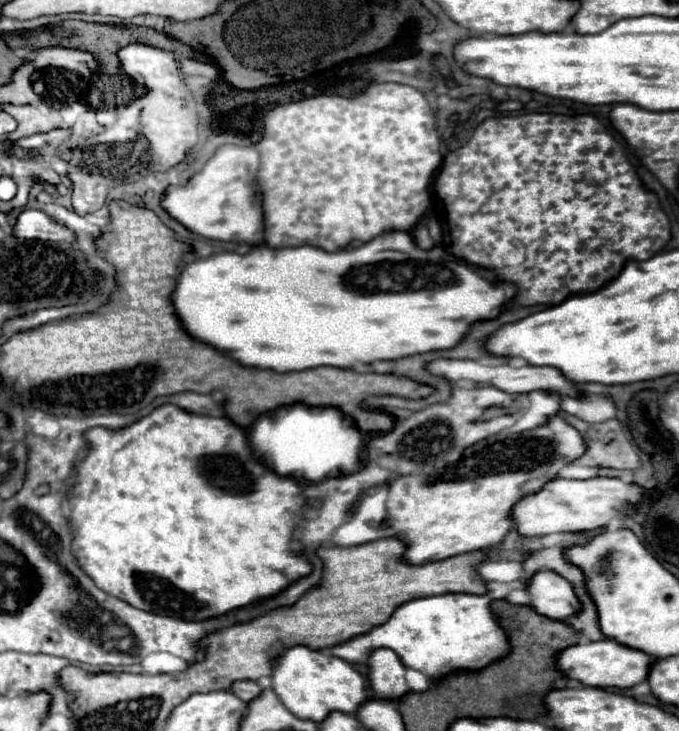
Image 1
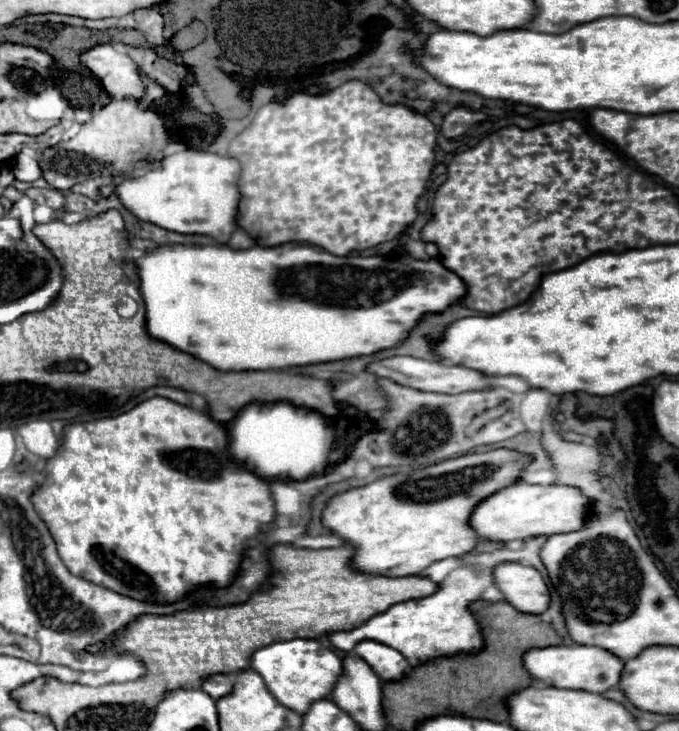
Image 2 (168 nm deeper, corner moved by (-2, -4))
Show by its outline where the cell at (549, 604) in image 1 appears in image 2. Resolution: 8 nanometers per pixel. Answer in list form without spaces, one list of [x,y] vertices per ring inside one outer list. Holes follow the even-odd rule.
[[[506,562],[494,570],[494,578],[506,600],[520,612],[542,614],[550,608],[550,588],[536,568],[518,562]]]

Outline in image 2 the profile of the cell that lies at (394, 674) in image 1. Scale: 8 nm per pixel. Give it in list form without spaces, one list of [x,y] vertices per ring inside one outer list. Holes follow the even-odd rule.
[[[364,640],[354,648],[354,654],[366,660],[382,682],[396,682],[406,676],[408,660],[398,650],[386,644]]]

